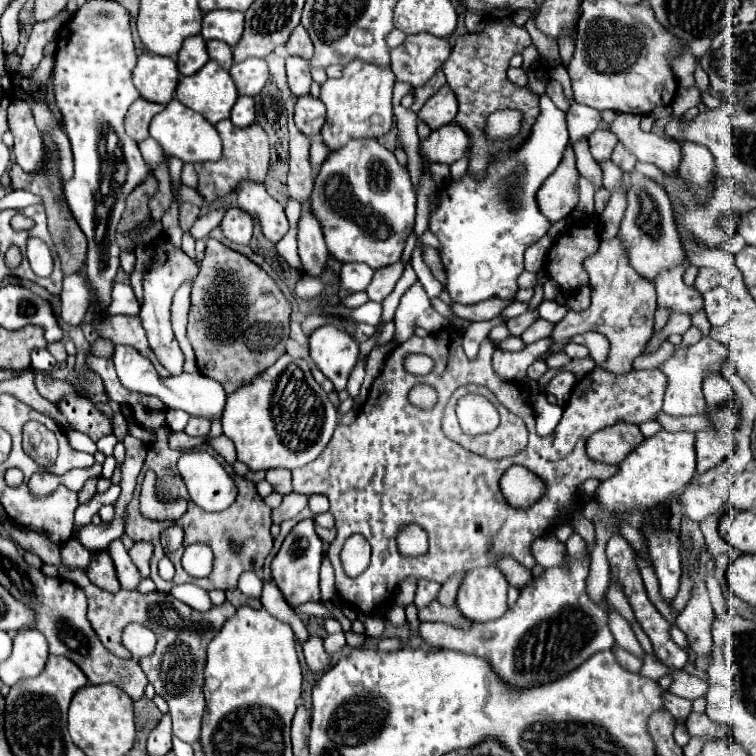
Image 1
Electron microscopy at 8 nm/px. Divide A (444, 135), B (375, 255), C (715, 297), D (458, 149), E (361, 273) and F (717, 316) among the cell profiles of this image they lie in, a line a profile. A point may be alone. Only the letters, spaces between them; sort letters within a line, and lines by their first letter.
A D
B
C F
E

